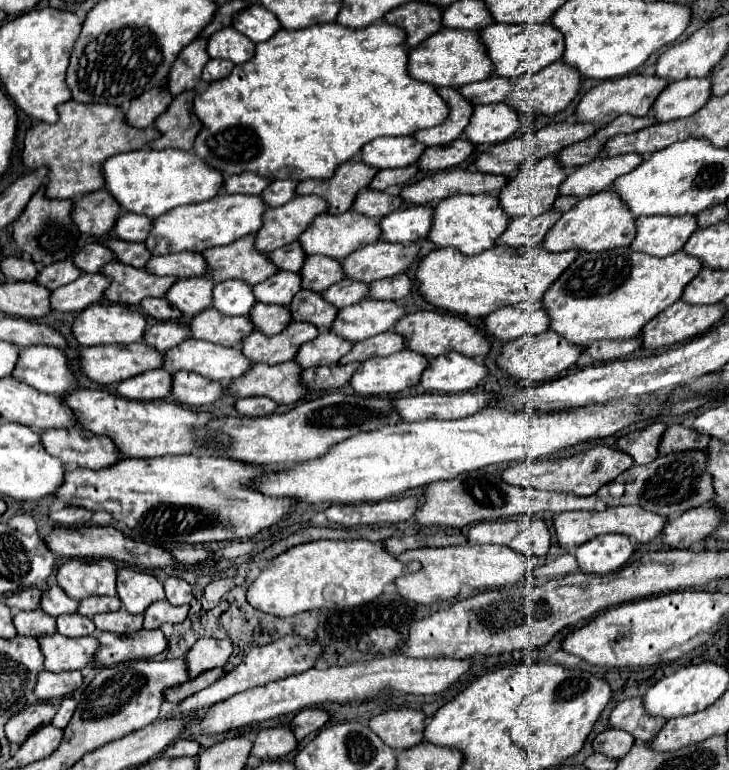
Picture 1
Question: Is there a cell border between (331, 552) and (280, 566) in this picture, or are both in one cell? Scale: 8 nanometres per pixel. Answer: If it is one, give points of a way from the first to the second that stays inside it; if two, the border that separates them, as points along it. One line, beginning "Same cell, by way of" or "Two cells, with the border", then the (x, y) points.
Same cell, by way of (332, 554), (319, 559), (303, 560)

